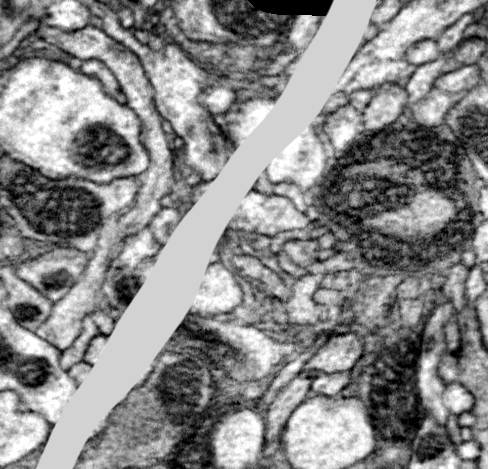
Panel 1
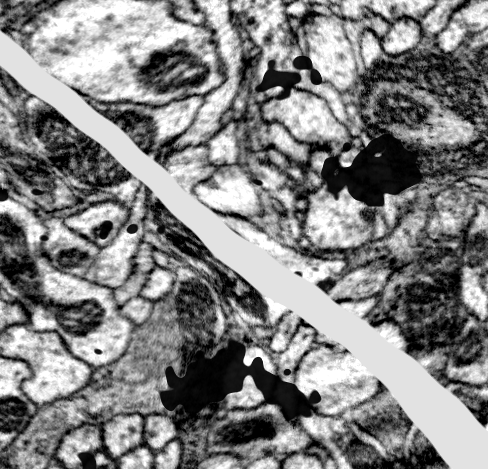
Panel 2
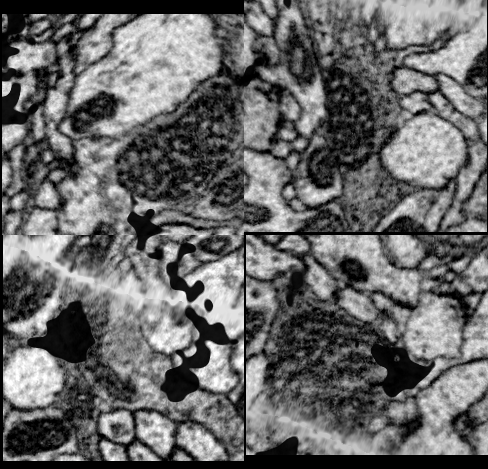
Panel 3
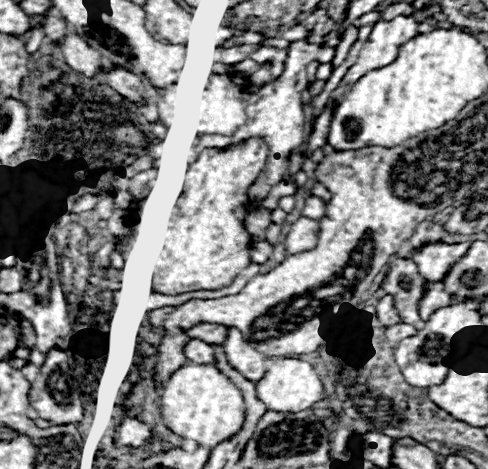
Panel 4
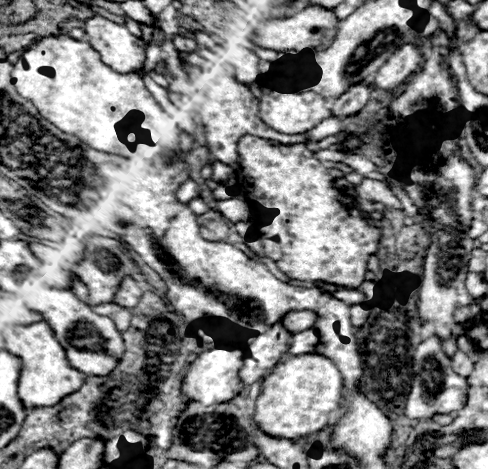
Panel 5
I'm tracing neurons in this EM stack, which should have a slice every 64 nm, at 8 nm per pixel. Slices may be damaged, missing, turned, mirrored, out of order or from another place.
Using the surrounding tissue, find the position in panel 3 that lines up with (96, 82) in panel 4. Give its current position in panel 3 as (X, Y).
(340, 317)

